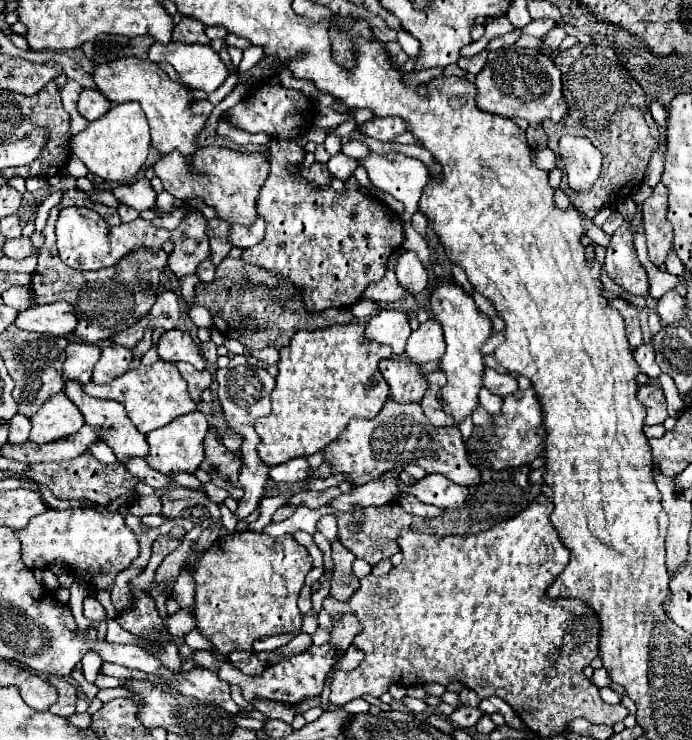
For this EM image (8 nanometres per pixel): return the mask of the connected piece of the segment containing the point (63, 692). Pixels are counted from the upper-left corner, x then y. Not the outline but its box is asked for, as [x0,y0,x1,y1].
[48,676,78,718]

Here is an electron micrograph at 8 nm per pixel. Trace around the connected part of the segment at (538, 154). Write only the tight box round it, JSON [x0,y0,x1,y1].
[534,148,556,170]

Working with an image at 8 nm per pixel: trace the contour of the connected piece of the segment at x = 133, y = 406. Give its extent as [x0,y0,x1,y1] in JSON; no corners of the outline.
[84,360,196,434]

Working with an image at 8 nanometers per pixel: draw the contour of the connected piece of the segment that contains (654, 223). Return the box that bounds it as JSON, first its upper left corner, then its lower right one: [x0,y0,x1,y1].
[642,182,672,266]

